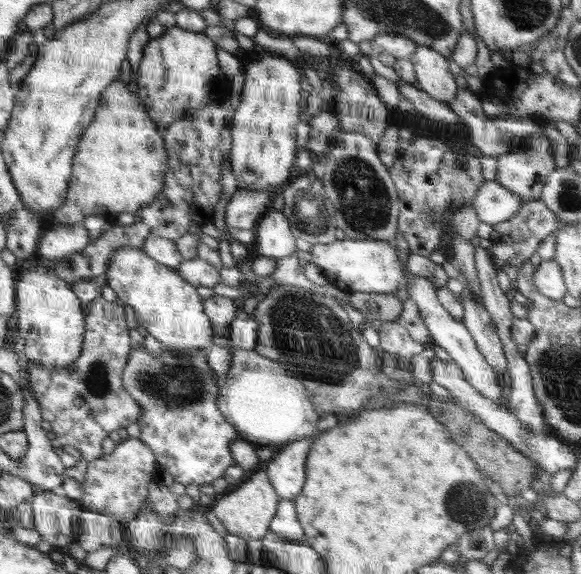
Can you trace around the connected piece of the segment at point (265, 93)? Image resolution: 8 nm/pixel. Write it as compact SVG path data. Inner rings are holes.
M259 51L260 55L254 63L245 70L245 83L238 103L235 103L235 112L232 119L232 148L231 167L241 191L263 191L264 189L280 190L293 173L292 166L296 160L297 124L302 118L300 113L300 78L303 70L296 67L286 56L272 51Z

